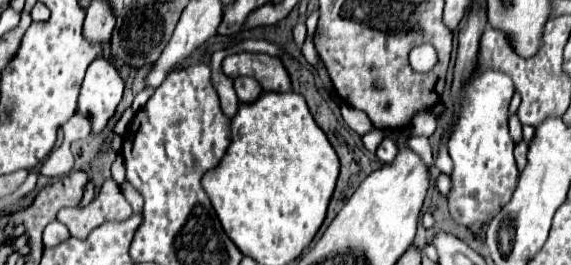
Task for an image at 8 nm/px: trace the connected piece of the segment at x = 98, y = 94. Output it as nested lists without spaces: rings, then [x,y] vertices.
[[[96,57],[86,71],[78,97],[78,115],[90,119],[92,135],[100,135],[104,131],[110,117],[116,113],[122,91],[124,81],[116,67],[108,59]]]

